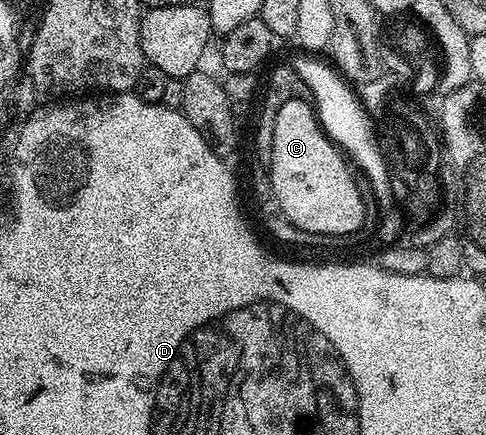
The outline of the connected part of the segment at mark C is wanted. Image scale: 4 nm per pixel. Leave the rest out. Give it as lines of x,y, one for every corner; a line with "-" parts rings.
306,100
280,103
272,124
272,194
292,229
317,235
352,235
362,226
363,208
344,153
329,139

